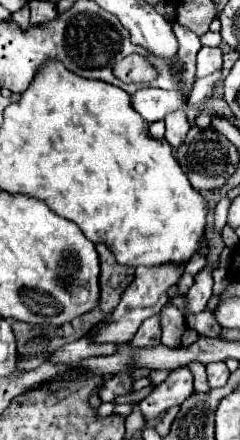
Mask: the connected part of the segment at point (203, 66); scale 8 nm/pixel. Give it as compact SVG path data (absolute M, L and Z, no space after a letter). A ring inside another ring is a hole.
M202 47L198 51L196 75L206 77L206 75L210 75L218 69L222 69L222 51L220 51L220 47Z

